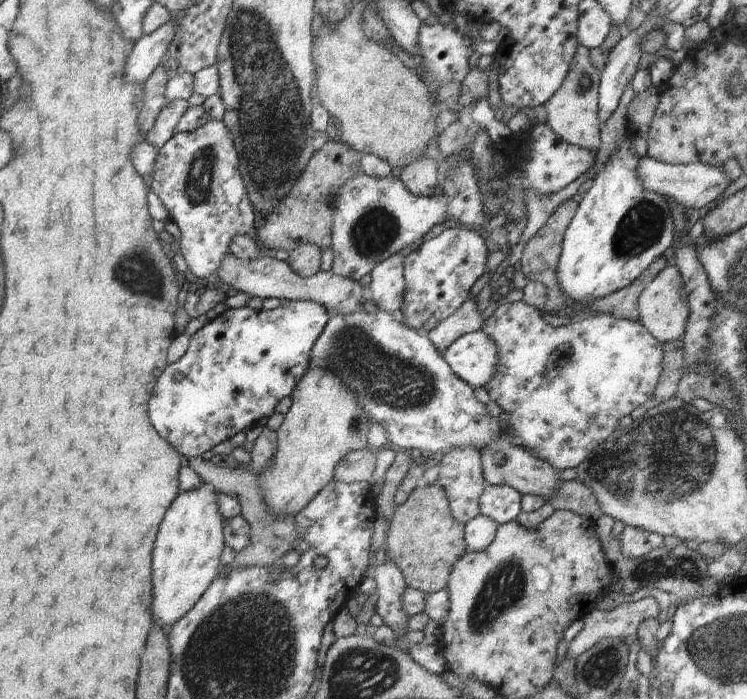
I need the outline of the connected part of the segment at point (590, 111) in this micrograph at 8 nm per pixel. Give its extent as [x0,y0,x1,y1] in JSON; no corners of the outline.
[544,45,600,154]

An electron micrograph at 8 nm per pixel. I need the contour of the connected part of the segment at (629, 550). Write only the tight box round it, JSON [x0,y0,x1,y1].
[618,525,664,559]

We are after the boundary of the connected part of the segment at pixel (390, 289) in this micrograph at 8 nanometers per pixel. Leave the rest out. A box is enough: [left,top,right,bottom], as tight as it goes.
[369,254,405,315]

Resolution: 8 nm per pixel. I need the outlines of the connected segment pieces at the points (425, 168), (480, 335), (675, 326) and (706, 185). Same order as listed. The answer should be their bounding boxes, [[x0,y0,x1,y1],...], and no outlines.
[[399,157,440,196],[442,330,497,390],[638,266,690,343],[635,155,731,210]]

